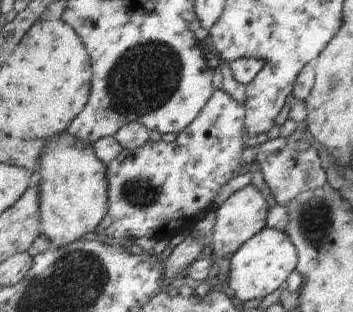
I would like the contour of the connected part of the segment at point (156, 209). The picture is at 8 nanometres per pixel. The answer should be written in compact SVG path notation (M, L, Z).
M225 89L216 90L199 117L179 133L172 143L147 142L143 146L124 151L108 164L109 212L100 222L98 234L113 238L153 237L167 238L172 244L180 239L181 232L191 232L197 221L208 212L211 200L231 179L241 172L241 156L245 152L246 105L237 102Z

